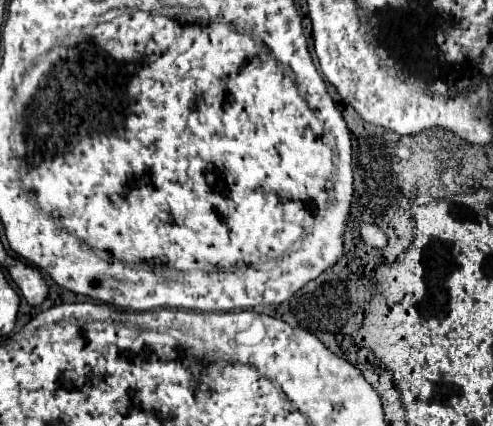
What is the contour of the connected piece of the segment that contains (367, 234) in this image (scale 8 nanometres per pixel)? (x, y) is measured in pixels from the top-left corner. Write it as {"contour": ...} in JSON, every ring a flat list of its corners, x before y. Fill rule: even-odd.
{"contour":[[363,225,361,227,361,241,373,249,383,249,387,245,385,233,375,225]]}

